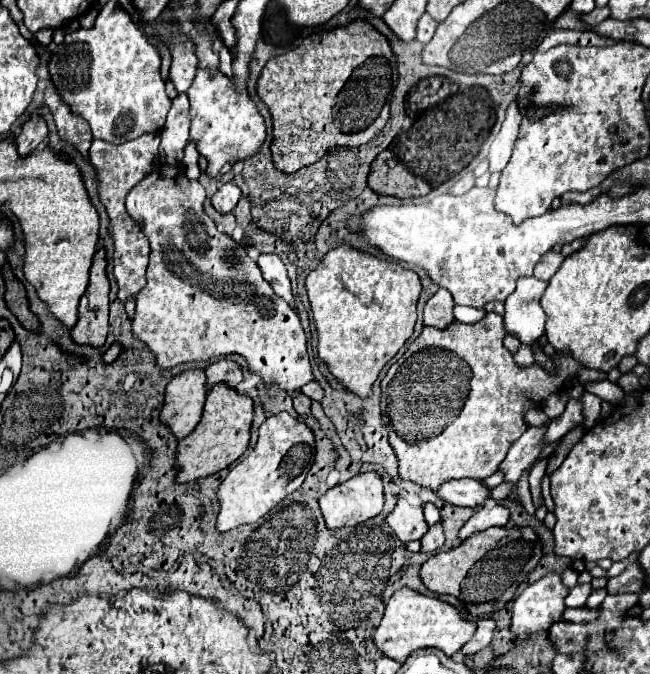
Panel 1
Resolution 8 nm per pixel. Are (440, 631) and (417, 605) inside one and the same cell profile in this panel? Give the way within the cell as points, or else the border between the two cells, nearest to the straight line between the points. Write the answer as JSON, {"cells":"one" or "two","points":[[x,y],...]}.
{"cells":"one","points":[[438,611]]}

